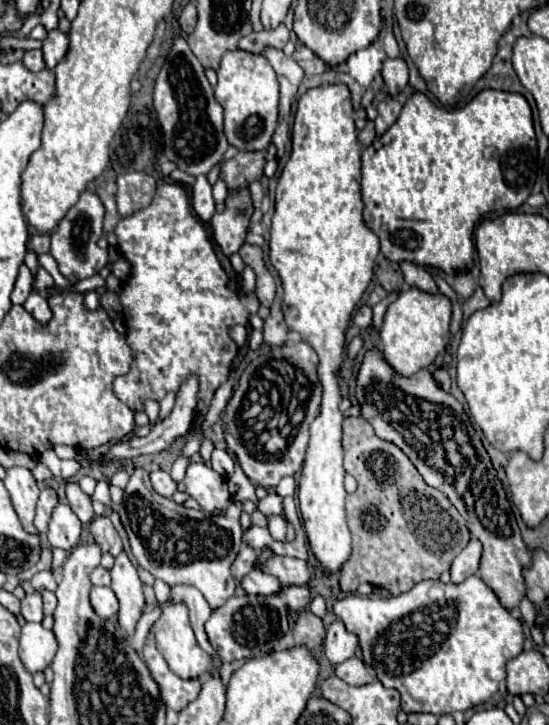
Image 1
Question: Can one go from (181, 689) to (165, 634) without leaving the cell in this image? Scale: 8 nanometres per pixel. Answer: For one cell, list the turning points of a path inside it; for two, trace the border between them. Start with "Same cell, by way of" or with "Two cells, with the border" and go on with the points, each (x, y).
Two cells, with the border (170, 668), (170, 670), (172, 670), (174, 674), (177, 674), (178, 676), (180, 676), (180, 678), (183, 679), (201, 677)

